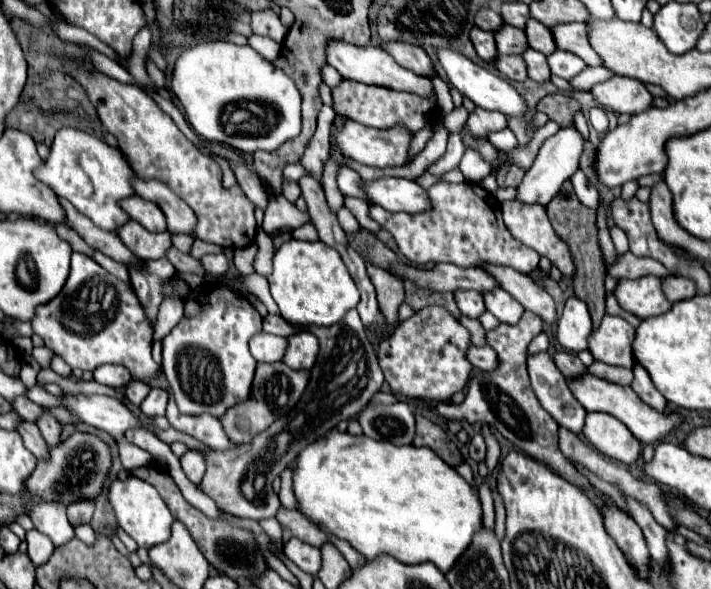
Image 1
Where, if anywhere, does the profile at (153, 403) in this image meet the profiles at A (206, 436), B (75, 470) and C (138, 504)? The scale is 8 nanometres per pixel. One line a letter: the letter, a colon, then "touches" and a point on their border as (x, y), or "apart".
A: touches (167, 403)
B: apart
C: apart

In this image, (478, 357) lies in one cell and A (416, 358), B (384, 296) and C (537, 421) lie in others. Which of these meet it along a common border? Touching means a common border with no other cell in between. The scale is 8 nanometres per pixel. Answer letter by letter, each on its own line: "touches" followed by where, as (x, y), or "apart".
A: touches (467, 358)
B: apart
C: touches (498, 361)

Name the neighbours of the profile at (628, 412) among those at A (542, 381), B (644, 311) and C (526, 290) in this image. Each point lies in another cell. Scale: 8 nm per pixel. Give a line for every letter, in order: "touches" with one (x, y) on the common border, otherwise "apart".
A: touches (575, 397)
B: apart
C: apart

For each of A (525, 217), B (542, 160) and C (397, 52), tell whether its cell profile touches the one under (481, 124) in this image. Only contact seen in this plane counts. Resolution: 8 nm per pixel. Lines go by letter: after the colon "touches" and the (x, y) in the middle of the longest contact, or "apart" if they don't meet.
A: apart
B: apart
C: apart

